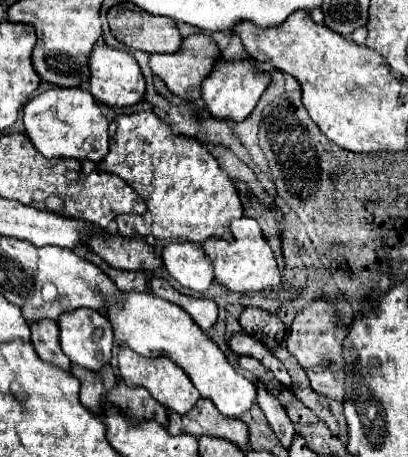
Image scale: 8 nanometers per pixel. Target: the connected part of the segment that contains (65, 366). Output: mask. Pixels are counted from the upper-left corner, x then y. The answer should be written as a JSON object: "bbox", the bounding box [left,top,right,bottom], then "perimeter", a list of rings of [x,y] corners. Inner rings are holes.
{"bbox":[31,320,71,372],"perimeter":[[[41,320],[39,324],[31,324],[31,342],[39,358],[47,364],[53,364],[65,372],[71,372],[71,360],[63,354],[59,346],[59,326],[53,320]]]}

